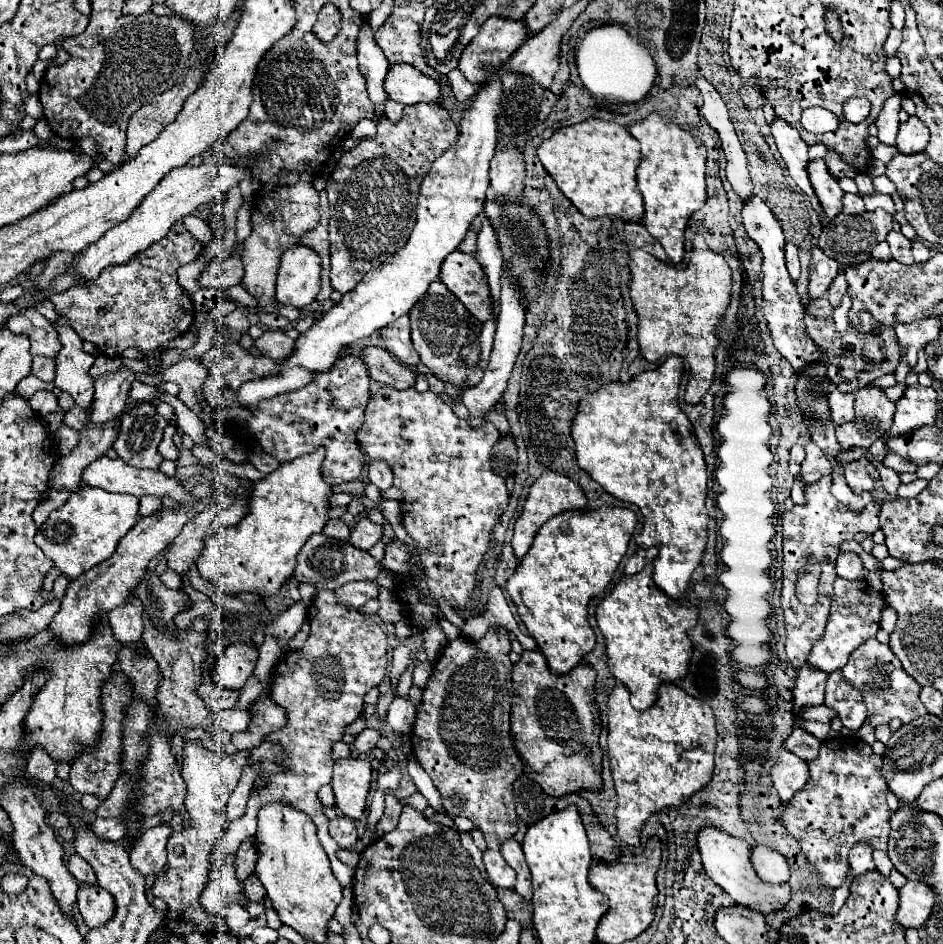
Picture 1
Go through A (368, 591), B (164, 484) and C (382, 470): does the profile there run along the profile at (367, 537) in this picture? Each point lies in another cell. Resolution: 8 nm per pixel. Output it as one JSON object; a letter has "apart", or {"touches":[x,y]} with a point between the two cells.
{"A":"apart","B":"apart","C":"apart"}

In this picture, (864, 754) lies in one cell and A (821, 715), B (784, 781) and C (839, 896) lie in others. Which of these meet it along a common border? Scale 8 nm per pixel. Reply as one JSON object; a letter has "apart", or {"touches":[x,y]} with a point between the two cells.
{"A":"apart","B":{"touches":[804,784]},"C":{"touches":[842,883]}}

